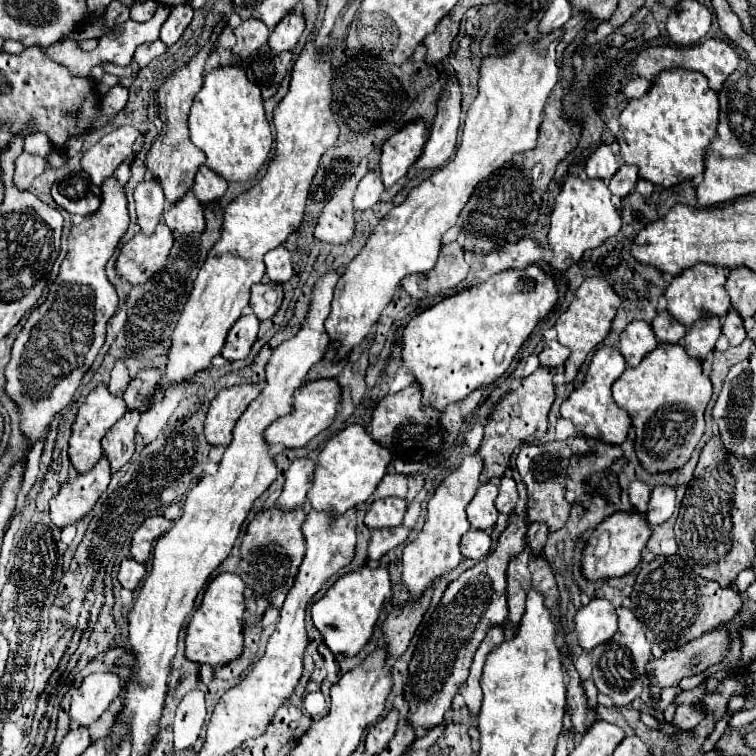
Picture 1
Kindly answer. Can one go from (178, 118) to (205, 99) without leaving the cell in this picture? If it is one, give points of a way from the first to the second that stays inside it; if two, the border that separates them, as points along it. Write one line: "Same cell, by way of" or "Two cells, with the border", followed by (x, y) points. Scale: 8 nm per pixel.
Two cells, with the border (191, 190), (198, 169), (206, 162), (205, 153), (190, 141), (188, 127), (190, 109), (196, 93), (202, 88), (203, 77)

